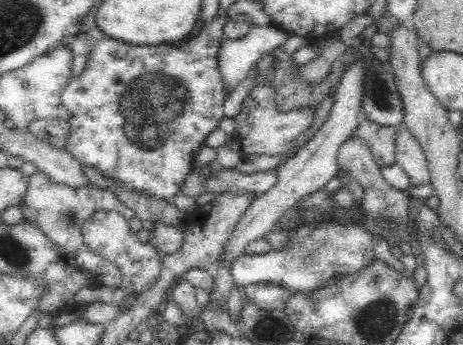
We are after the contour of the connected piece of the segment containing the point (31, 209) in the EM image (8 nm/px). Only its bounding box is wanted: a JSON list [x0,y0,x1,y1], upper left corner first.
[20,171,142,288]

